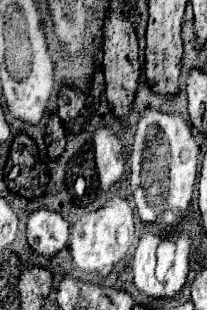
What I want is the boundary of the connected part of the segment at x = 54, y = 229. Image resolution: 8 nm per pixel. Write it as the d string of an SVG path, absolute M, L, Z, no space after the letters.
M34 210L28 218L28 244L46 258L54 258L68 242L68 222L50 210Z

